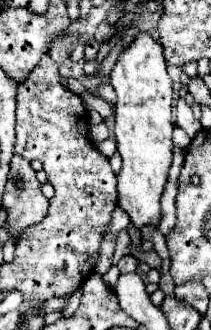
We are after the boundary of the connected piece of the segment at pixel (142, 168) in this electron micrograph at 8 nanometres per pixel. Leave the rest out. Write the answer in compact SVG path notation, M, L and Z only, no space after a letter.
M140 32L136 40L120 54L110 74L110 84L118 94L116 124L114 124L114 138L118 144L118 152L122 156L122 168L118 172L118 206L130 216L138 232L142 232L144 226L158 228L162 220L160 196L168 182L168 168L172 164L172 130L174 130L172 124L174 92L172 80L166 72L164 48L158 42L154 42L154 38L148 32Z

